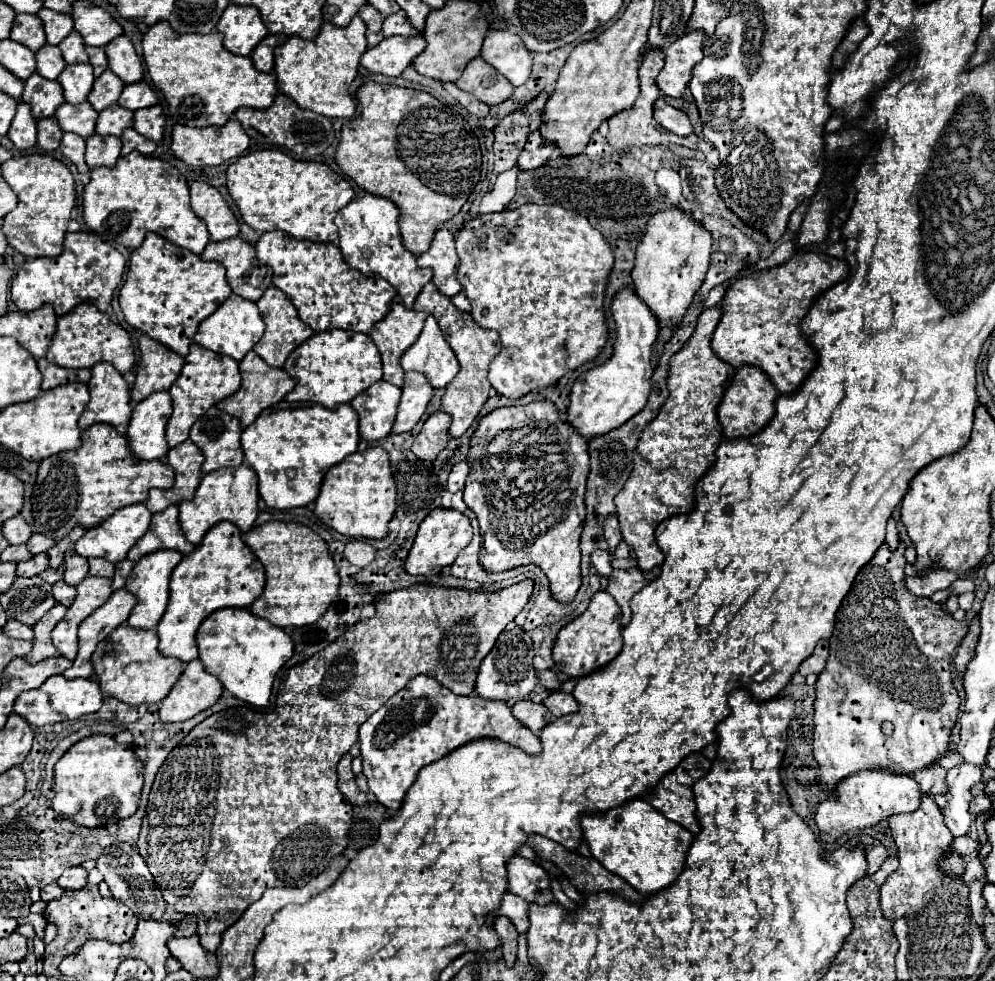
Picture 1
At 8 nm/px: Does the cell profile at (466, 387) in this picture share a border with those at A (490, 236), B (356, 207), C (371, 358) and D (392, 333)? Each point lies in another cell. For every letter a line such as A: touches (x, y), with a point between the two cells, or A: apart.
A: touches (499, 344)
B: touches (419, 293)
C: apart
D: touches (422, 310)

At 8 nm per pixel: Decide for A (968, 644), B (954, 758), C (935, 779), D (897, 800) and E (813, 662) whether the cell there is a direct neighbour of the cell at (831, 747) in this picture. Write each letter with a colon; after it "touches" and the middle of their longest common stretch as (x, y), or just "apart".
A: touches (958, 646)
B: touches (944, 755)
C: touches (924, 768)
D: touches (869, 770)
E: touches (827, 657)

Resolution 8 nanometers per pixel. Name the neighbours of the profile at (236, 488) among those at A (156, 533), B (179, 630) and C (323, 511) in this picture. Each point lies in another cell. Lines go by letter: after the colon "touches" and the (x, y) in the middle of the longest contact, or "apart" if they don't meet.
A: touches (182, 528)
B: touches (217, 523)
C: apart

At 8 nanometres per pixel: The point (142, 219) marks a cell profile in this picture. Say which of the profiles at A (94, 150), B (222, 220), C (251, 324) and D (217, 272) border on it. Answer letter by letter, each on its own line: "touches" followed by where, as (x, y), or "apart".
A: touches (105, 165)
B: touches (196, 214)
C: apart
D: touches (168, 241)

